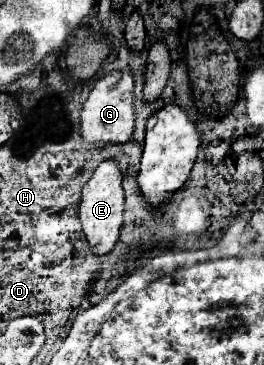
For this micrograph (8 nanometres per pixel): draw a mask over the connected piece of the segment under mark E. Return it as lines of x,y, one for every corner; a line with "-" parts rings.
106,159
98,165
94,171
92,179
84,185
82,189
82,199
80,199
80,223
82,231
92,245
92,251
96,255
104,255
112,251
114,243
118,241
118,231
122,227
122,213
124,213
124,189
122,189
122,171
118,167
116,159

